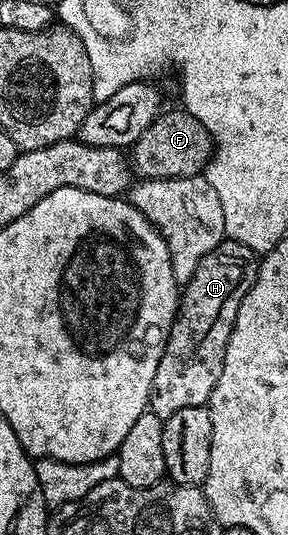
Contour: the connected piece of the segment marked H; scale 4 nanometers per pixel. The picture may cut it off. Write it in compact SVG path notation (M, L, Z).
M225 239L217 247L213 247L213 251L209 251L209 255L205 255L205 259L197 263L193 279L189 279L189 283L182 286L179 311L175 314L175 322L165 343L161 363L157 363L157 375L153 375L150 412L166 419L184 407L197 407L210 402L213 387L217 387L217 379L221 379L221 367L225 363L225 347L229 343L235 316L241 307L241 299L245 299L245 295L259 278L259 263L260 258L252 249L245 247L245 243L237 243L230 239Z

